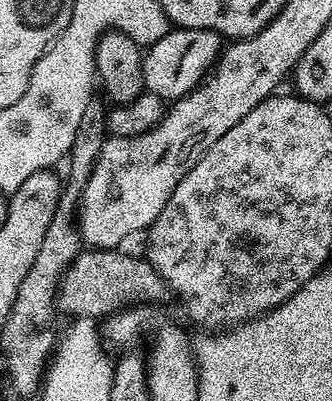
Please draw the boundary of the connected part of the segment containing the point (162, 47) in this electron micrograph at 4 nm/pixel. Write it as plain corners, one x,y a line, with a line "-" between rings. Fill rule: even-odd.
174,27
159,42
148,45
143,52
143,78
145,91
158,96
160,100
180,100
192,88
196,88
216,65
223,51
223,37
211,30

